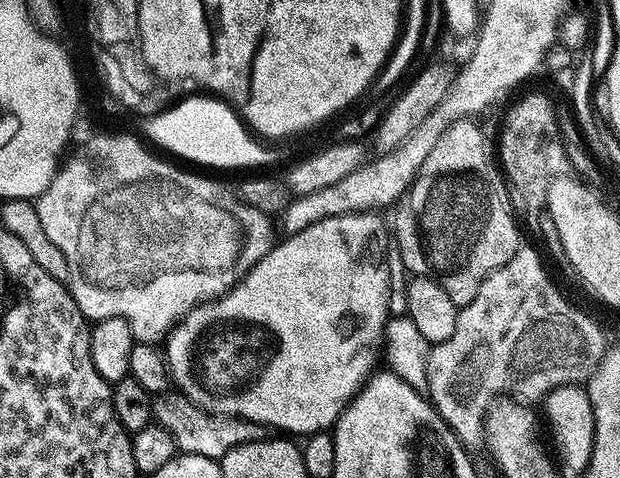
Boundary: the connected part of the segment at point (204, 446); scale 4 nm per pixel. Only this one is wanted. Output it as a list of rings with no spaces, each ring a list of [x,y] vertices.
[[[169,389],[159,392],[152,401],[152,414],[155,422],[164,427],[174,437],[177,448],[183,454],[197,455],[219,461],[230,449],[238,445],[253,443],[269,438],[269,428],[249,419],[239,419],[236,415],[213,415],[212,412],[194,405],[179,390]]]

